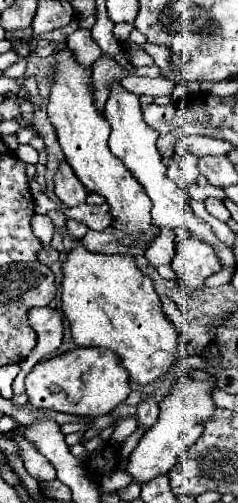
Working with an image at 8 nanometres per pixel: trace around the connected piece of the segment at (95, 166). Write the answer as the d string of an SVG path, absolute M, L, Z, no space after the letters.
M63 50L57 58L57 76L51 86L49 104L47 104L49 120L57 130L59 144L67 156L67 164L73 168L77 178L89 192L101 194L107 198L109 214L113 218L113 228L125 234L145 234L155 228L151 220L151 202L141 184L125 170L123 162L111 154L107 140L109 140L109 122L99 114L93 106L93 86L91 74L83 70L75 56L69 50Z

